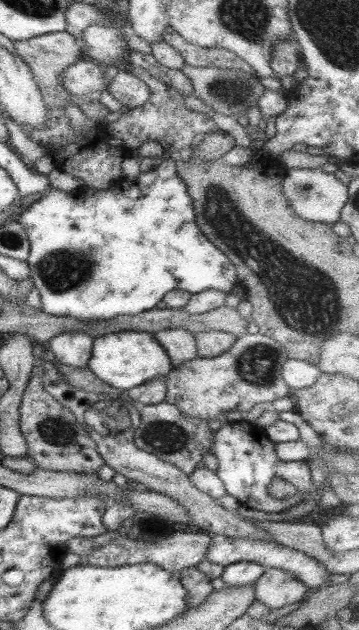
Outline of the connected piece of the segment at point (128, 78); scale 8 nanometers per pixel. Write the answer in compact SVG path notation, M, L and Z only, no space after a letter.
M126 68L119 69L113 75L107 90L122 105L127 105L131 109L145 104L151 94L149 85L132 72L128 72Z

